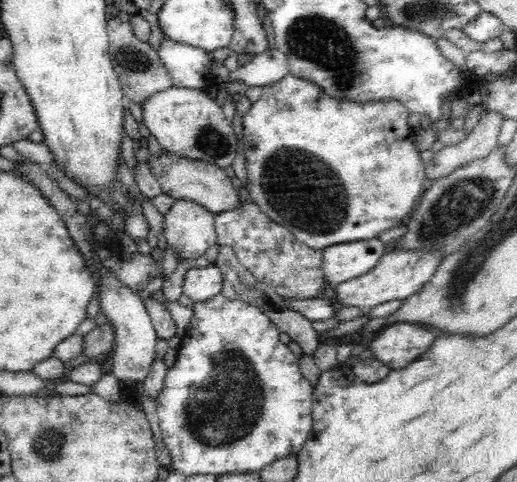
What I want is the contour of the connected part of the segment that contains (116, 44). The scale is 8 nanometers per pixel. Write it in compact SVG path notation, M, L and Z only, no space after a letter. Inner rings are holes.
M118 16L110 18L106 29L110 44L110 59L120 80L125 107L128 107L130 102L143 106L145 100L149 100L149 97L153 97L155 94L163 92L163 90L173 88L172 79L169 78L169 72L163 66L158 51L152 49L148 42L136 37L130 21L123 22Z

